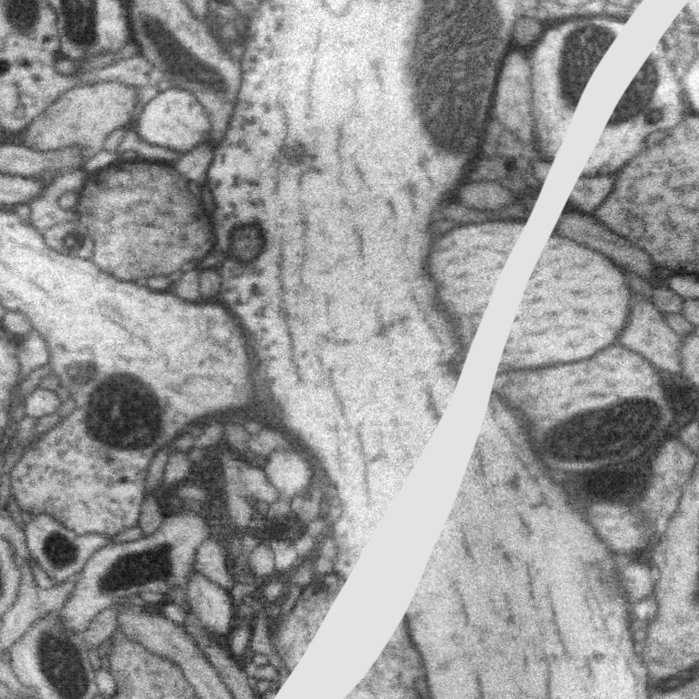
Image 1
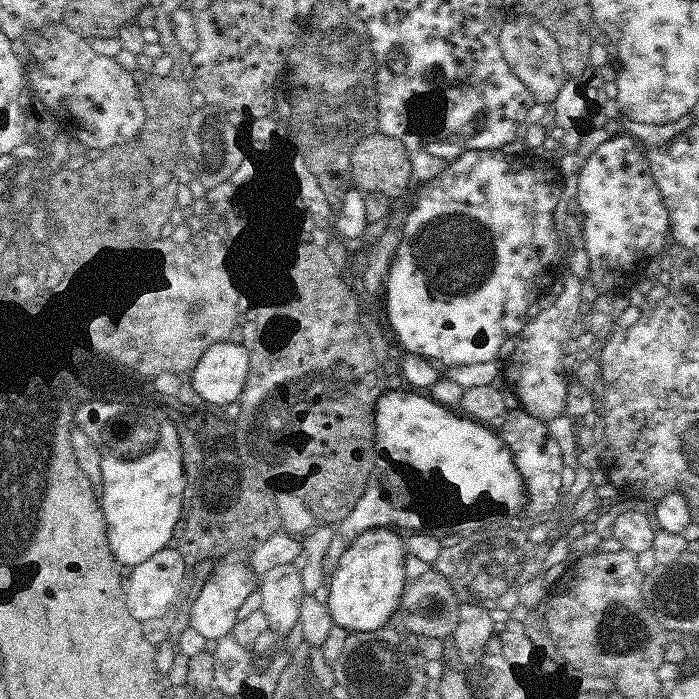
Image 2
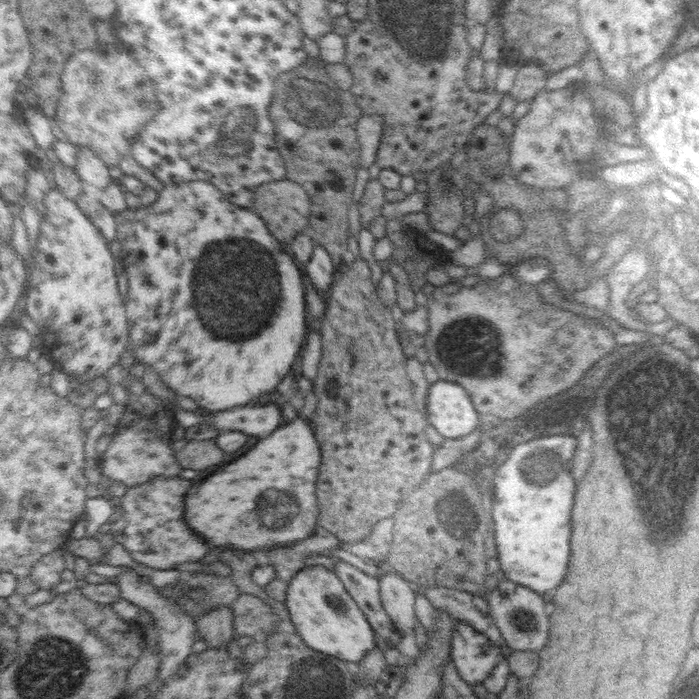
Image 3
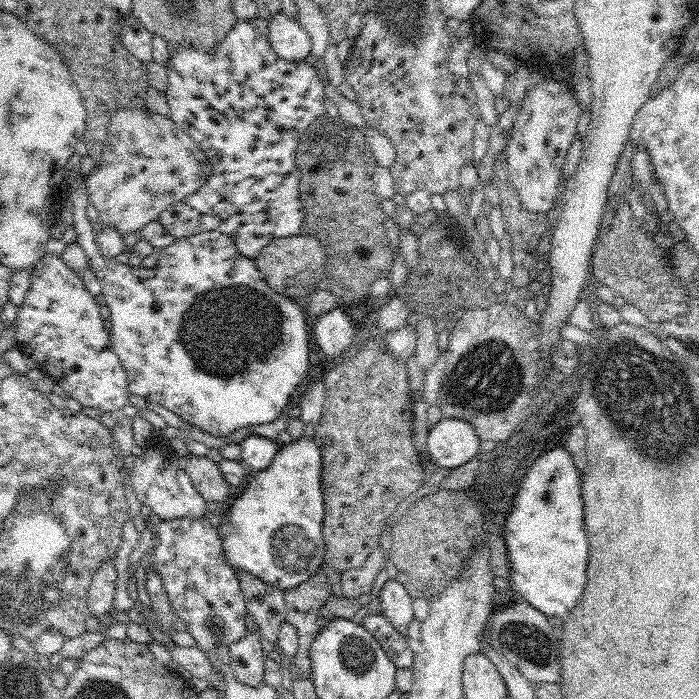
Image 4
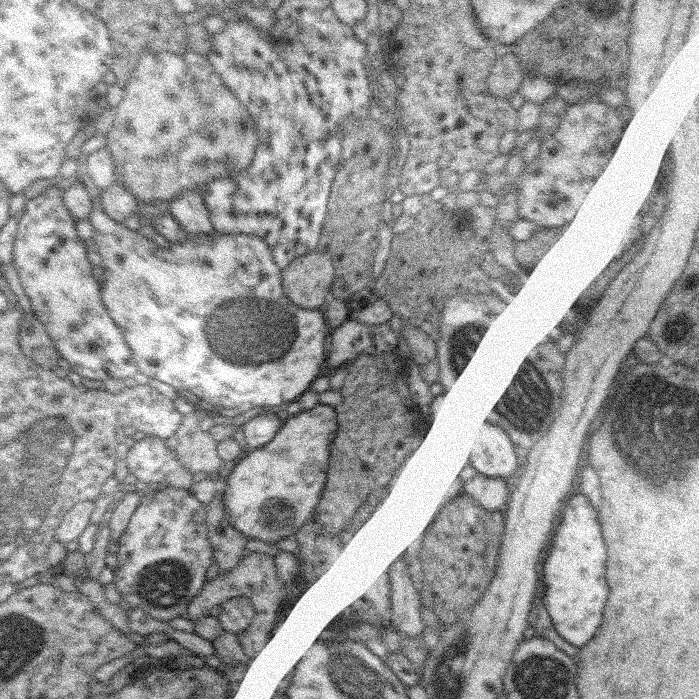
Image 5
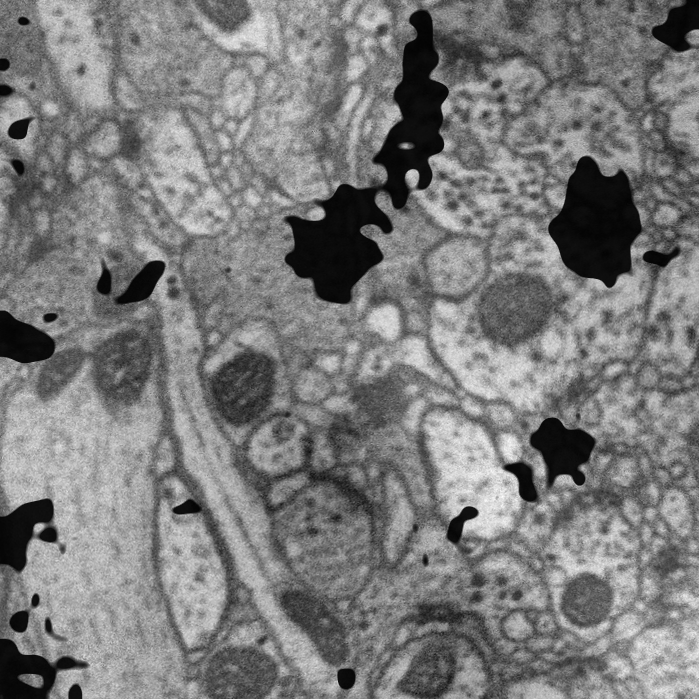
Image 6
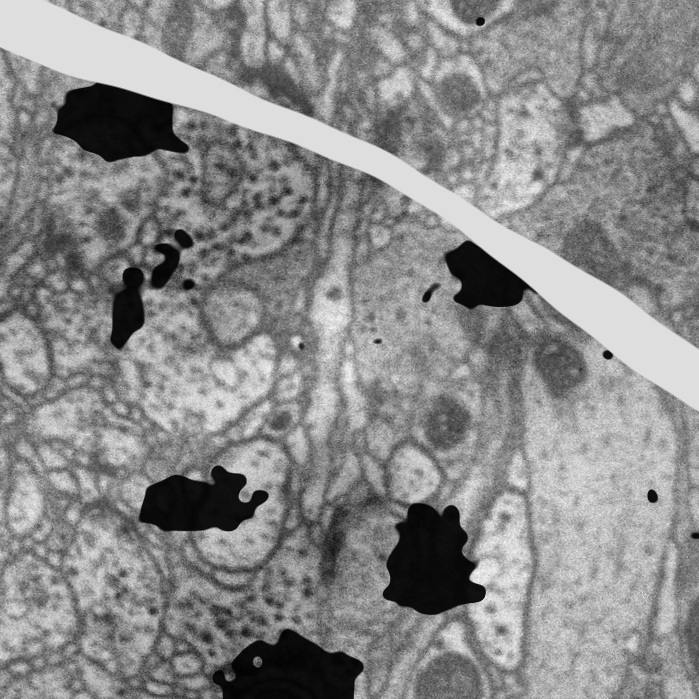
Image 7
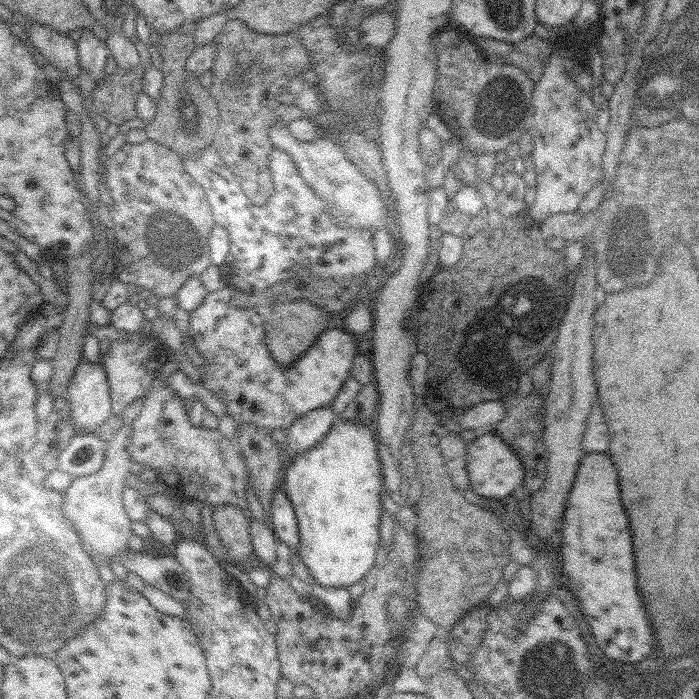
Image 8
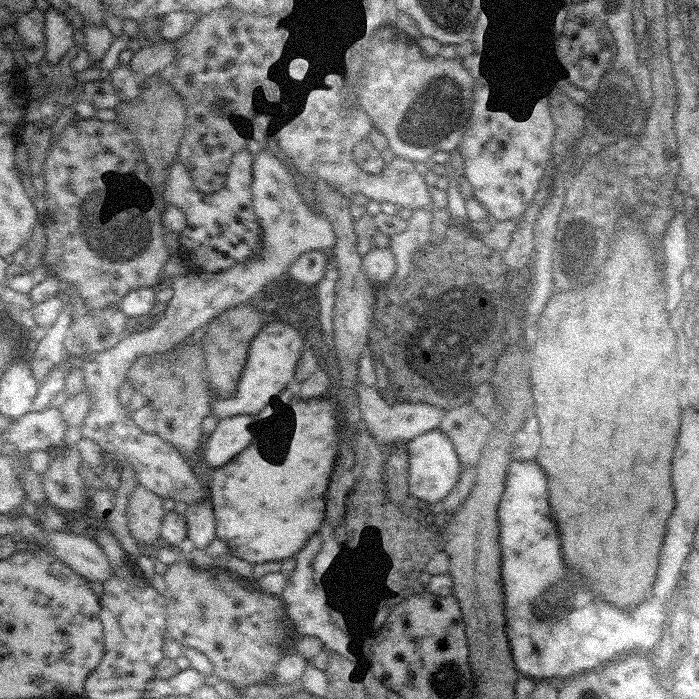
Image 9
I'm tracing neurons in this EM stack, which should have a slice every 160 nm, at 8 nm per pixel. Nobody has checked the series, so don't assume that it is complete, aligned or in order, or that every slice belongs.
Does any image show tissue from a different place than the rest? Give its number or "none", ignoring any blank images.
1

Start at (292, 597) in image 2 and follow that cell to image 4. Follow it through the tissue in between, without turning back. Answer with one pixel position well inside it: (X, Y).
(396, 605)

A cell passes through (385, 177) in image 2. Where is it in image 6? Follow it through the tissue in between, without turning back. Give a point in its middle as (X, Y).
(455, 268)

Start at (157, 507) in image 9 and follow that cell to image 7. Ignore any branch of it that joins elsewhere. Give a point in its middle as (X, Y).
(136, 491)

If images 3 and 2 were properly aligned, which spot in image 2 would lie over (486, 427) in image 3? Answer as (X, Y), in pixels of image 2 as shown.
(182, 395)

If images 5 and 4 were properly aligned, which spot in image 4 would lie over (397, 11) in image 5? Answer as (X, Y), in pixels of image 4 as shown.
(349, 34)

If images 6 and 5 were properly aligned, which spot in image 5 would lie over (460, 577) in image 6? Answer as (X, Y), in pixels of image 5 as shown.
(299, 572)

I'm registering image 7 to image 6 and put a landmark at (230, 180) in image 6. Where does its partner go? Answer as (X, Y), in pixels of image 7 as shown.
(474, 169)

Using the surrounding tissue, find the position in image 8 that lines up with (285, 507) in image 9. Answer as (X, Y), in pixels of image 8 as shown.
(362, 520)

